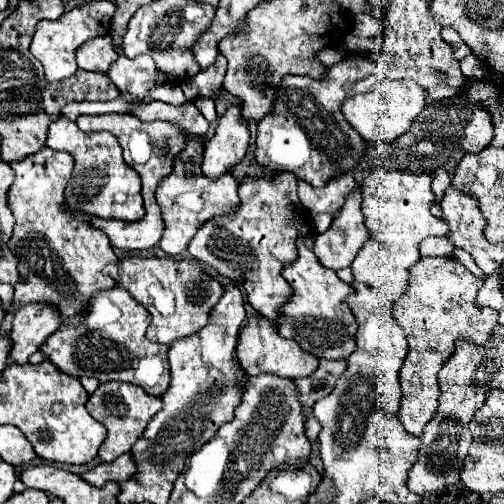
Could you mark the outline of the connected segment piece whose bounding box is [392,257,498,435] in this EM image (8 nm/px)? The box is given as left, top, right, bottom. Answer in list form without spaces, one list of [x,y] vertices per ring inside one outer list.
[[[424,257],[408,275],[408,291],[394,303],[394,319],[406,333],[408,355],[400,369],[402,403],[398,419],[412,435],[422,435],[424,425],[434,417],[438,407],[438,381],[436,375],[444,361],[454,351],[454,341],[466,337],[474,343],[484,343],[498,323],[498,311],[478,307],[476,295],[482,281],[468,273],[454,257]]]

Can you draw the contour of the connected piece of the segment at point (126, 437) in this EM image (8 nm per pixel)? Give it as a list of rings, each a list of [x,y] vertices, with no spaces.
[[[108,381],[108,383],[100,383],[98,389],[90,395],[90,399],[86,403],[86,409],[96,421],[100,421],[108,429],[108,435],[106,435],[100,451],[98,451],[98,457],[102,461],[110,463],[116,457],[120,457],[122,453],[128,453],[132,449],[134,441],[146,429],[150,417],[156,415],[162,409],[162,401],[160,401],[160,397],[152,397],[152,395],[144,393],[144,389],[140,389],[132,383]]]

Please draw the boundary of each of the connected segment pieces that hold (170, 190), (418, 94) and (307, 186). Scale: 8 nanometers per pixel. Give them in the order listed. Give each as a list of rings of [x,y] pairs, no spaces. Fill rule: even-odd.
[[[188,137],[184,143],[184,149],[174,157],[174,165],[172,165],[172,173],[166,175],[160,181],[160,187],[156,189],[156,201],[162,209],[162,219],[164,219],[164,233],[160,239],[160,247],[164,253],[168,255],[178,255],[186,251],[188,241],[194,237],[196,229],[220,215],[220,213],[232,213],[232,209],[236,209],[238,205],[238,181],[232,175],[232,171],[226,171],[224,175],[220,175],[218,179],[206,177],[202,173],[202,157],[204,157],[204,145],[208,143],[208,139],[202,137]]]
[[[382,79],[368,93],[360,93],[360,95],[346,99],[342,103],[342,113],[344,113],[346,121],[350,123],[350,127],[354,131],[358,131],[358,135],[364,141],[390,143],[408,131],[412,119],[424,109],[426,103],[428,103],[428,95],[418,83]]]
[[[353,173],[336,175],[328,179],[322,187],[314,187],[308,181],[298,179],[298,199],[310,211],[310,215],[318,213],[336,215],[336,211],[340,211],[340,205],[344,205],[348,189],[352,189],[354,183],[356,179]]]

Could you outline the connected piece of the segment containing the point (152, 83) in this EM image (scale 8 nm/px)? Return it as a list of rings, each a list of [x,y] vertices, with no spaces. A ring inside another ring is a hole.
[[[120,55],[110,69],[106,71],[108,79],[122,91],[130,93],[136,99],[144,99],[156,85],[162,85],[168,81],[168,75],[162,73],[152,57],[148,55],[138,55],[134,59],[128,59]]]

